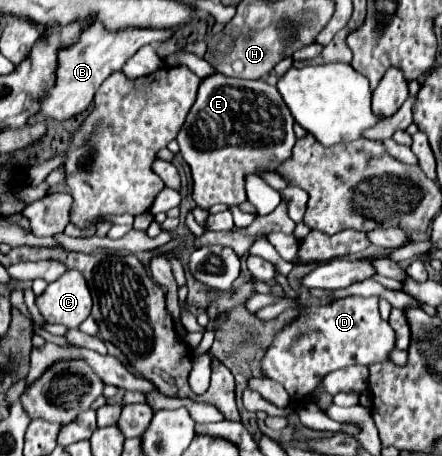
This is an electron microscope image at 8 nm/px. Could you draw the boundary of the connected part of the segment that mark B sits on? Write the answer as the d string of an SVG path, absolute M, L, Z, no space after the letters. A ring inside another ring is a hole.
M101 22L89 26L83 34L81 40L67 50L59 52L59 64L57 64L57 82L55 86L45 94L43 104L41 104L41 116L43 118L53 118L53 120L67 120L75 114L81 114L89 108L93 102L95 92L99 86L111 76L113 72L121 70L125 62L141 48L147 44L155 42L165 42L175 34L175 28L125 28L125 30L107 30Z

